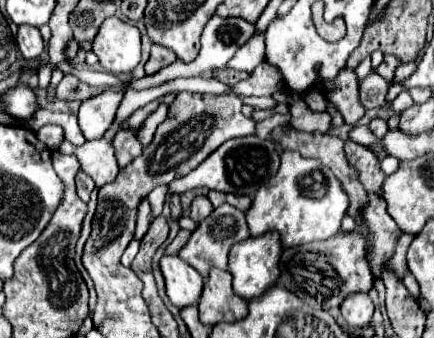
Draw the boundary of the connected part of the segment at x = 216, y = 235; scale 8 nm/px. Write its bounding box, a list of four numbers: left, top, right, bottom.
[179,204,249,278]

